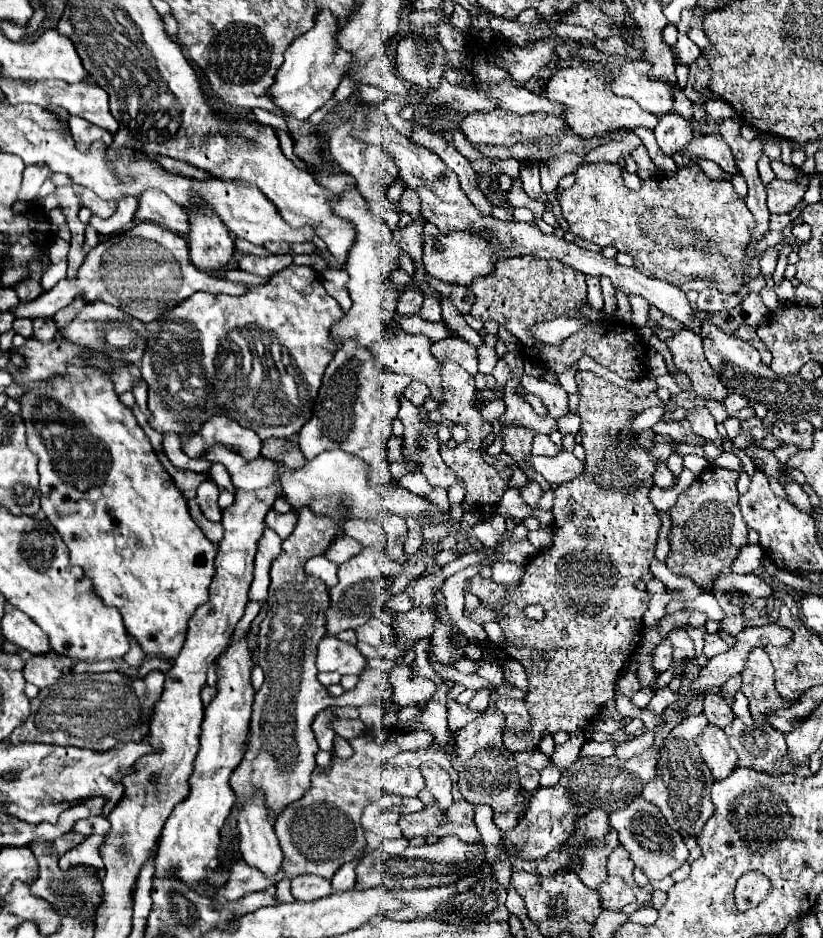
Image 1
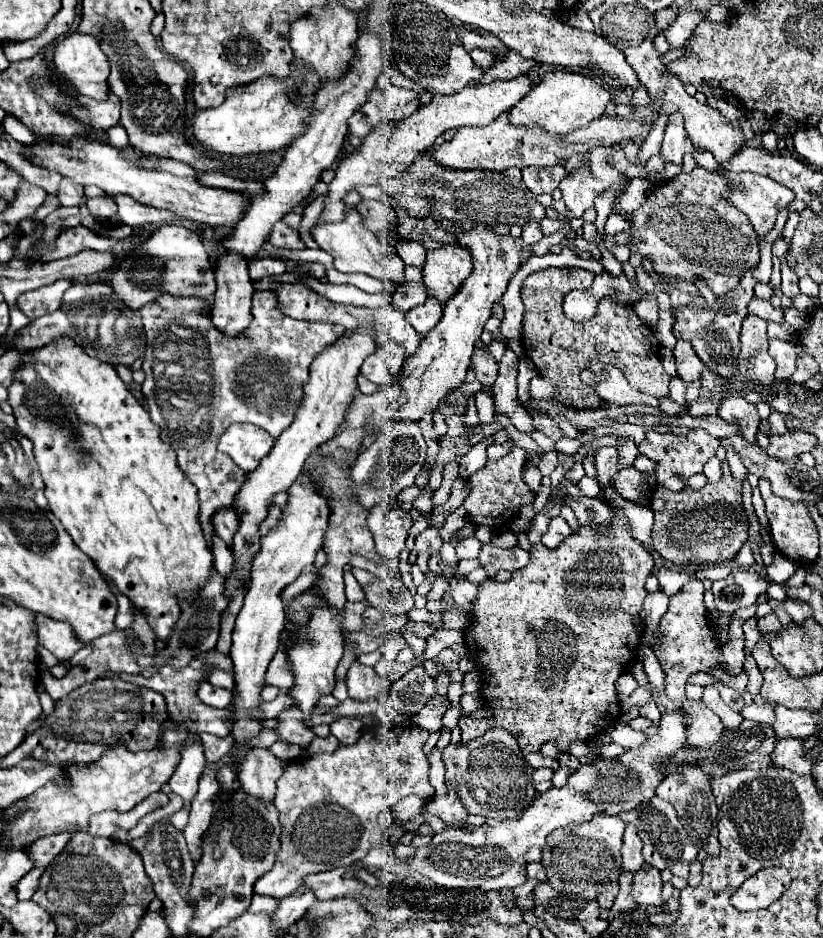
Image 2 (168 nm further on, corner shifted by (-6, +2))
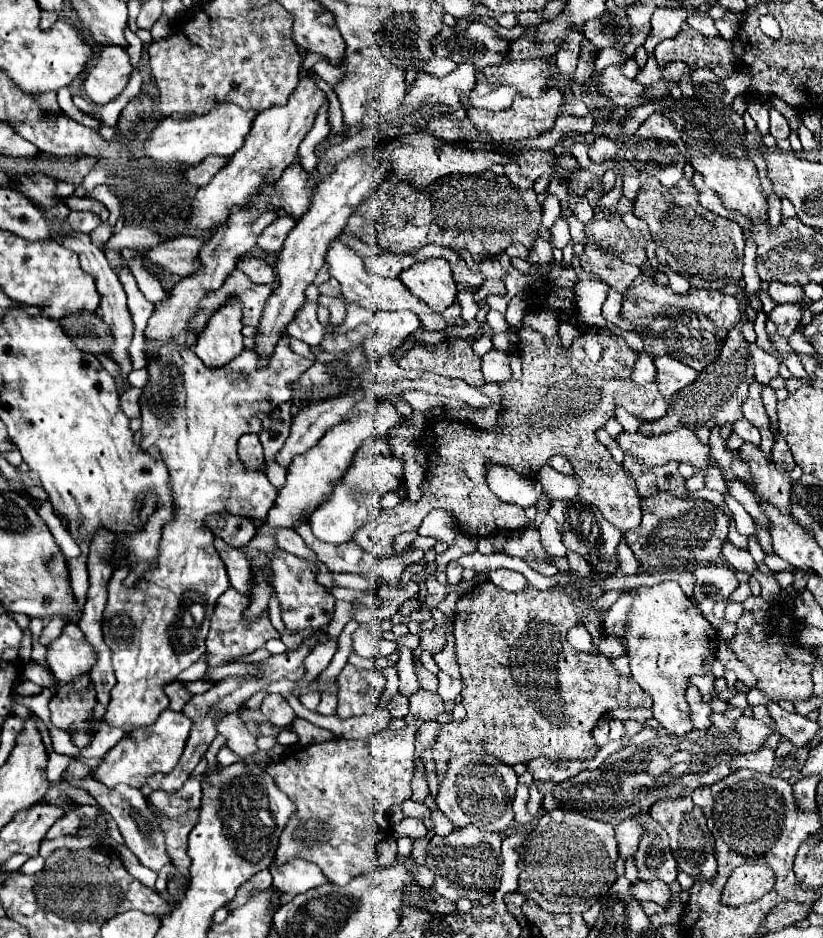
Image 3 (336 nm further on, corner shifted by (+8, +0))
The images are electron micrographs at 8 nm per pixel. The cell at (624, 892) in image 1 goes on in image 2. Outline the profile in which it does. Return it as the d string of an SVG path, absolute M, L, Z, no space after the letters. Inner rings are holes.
M646 868L646 870L638 870L632 874L632 898L644 906L662 906L662 878L660 878L660 870L656 868Z

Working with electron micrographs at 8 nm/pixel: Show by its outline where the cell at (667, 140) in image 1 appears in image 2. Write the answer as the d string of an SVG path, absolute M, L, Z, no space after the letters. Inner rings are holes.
M672 114L668 118L660 154L664 156L664 160L668 160L672 164L682 164L682 156L692 150L694 150L692 140L688 138L688 134L684 130L684 118L680 118L680 114Z

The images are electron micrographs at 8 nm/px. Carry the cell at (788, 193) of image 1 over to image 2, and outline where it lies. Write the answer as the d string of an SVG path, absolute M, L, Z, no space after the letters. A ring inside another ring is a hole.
M722 172L722 174L734 186L732 192L728 194L728 200L744 214L748 214L758 236L768 234L776 222L776 214L794 200L792 190L780 186L776 180L770 180L768 176L752 172L744 174Z

